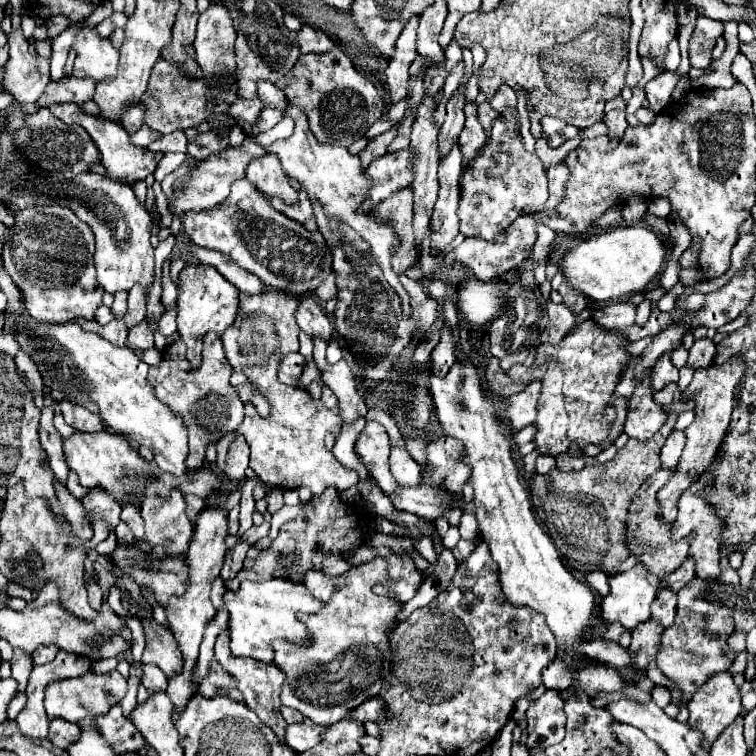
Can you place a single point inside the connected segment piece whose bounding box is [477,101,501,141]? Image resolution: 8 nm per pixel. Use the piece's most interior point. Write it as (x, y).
(486, 115)

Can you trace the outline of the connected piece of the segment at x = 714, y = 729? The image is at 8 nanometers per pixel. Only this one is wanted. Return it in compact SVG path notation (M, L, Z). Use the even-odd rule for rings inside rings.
M717 673L687 703L689 727L703 733L703 749L709 749L717 735L739 715L741 695L731 673Z

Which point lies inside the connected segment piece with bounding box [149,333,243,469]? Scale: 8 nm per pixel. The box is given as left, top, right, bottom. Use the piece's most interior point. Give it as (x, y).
(203, 397)

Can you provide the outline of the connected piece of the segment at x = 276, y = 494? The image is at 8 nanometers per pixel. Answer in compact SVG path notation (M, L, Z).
M272 487L270 492L266 494L266 500L268 503L267 511L269 513L275 513L275 511L284 505L283 489L280 487Z

